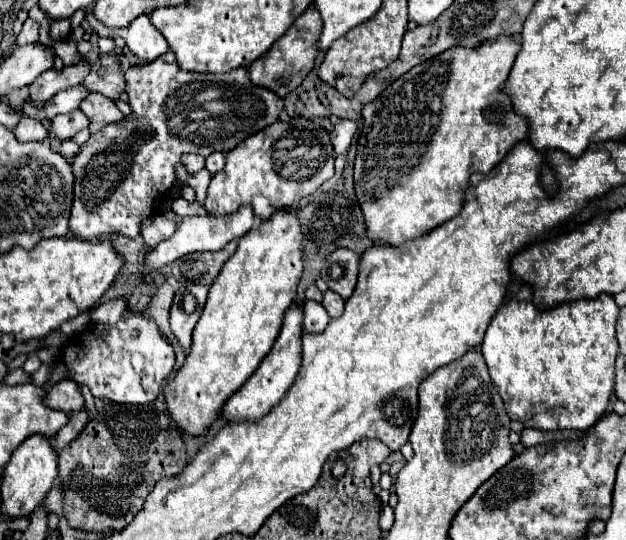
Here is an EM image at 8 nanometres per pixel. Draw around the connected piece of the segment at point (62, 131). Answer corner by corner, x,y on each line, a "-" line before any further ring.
76,109
66,115
56,115
50,121
48,131
56,141
64,141
64,139
72,139
84,127
88,127
88,117
80,109

